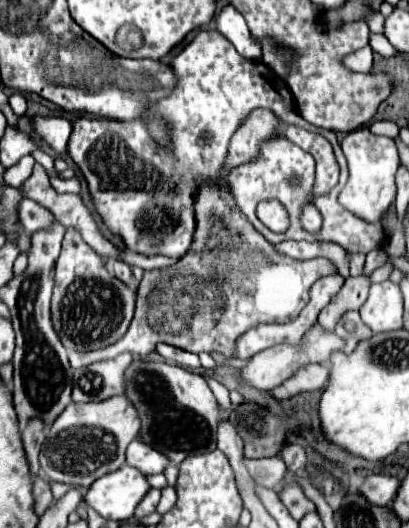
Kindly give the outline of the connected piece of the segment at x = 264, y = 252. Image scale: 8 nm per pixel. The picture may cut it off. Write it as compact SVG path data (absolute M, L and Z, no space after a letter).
M220 176L218 182L208 178L196 188L194 192L194 242L190 250L172 266L162 270L146 272L146 280L140 282L136 312L128 332L112 346L94 350L94 352L70 352L72 368L82 368L92 364L94 360L114 358L120 352L130 352L134 356L148 356L156 350L158 342L178 346L182 350L198 354L202 352L220 352L228 358L234 358L234 340L238 334L250 330L250 324L268 324L268 322L286 322L300 314L300 310L308 304L310 286L328 274L336 274L336 266L328 258L312 258L312 260L294 260L290 256L282 256L276 252L274 244L270 244L262 234L248 222L248 218L240 212L234 202L234 194L226 186L224 178Z

